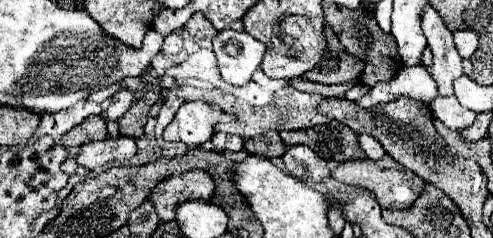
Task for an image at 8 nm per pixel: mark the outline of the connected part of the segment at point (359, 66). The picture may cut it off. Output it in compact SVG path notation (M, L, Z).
M324 26L324 34L328 40L326 56L322 56L318 68L312 68L310 72L306 72L304 80L322 82L322 84L346 84L346 82L358 80L366 66L364 60L342 50L332 28Z

